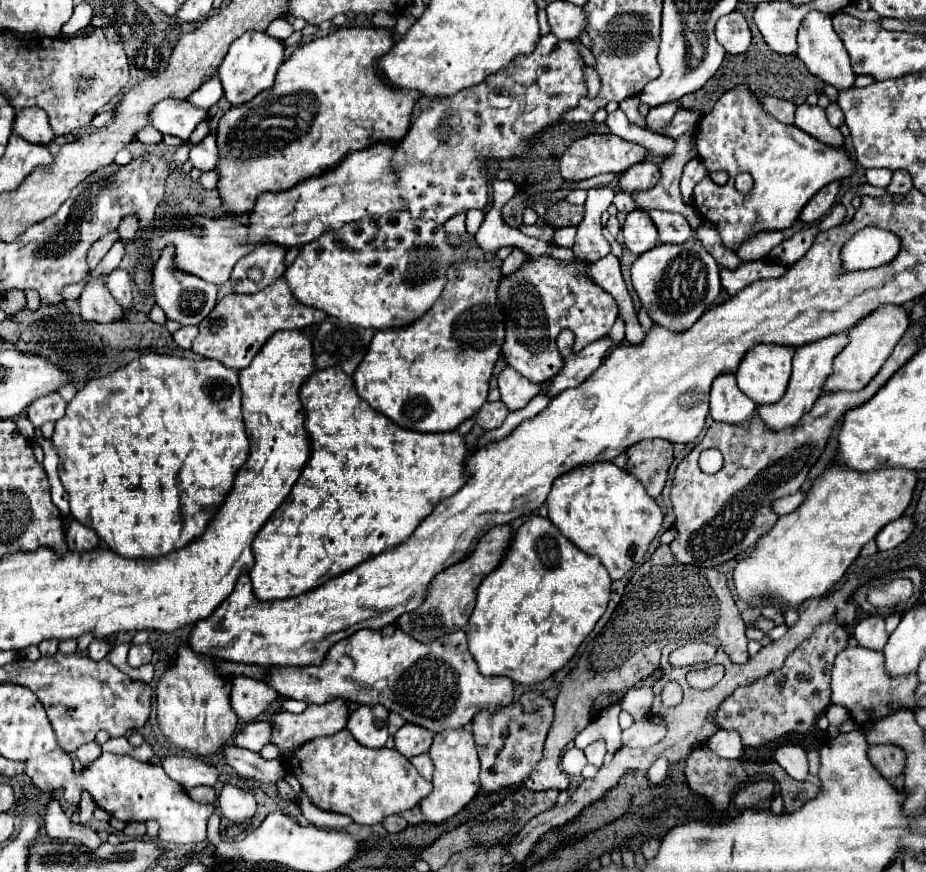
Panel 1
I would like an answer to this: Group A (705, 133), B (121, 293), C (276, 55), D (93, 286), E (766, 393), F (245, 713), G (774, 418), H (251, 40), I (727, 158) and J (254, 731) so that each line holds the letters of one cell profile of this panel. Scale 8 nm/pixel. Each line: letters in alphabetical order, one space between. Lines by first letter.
A I
B
C H
D
E
F
G
J

